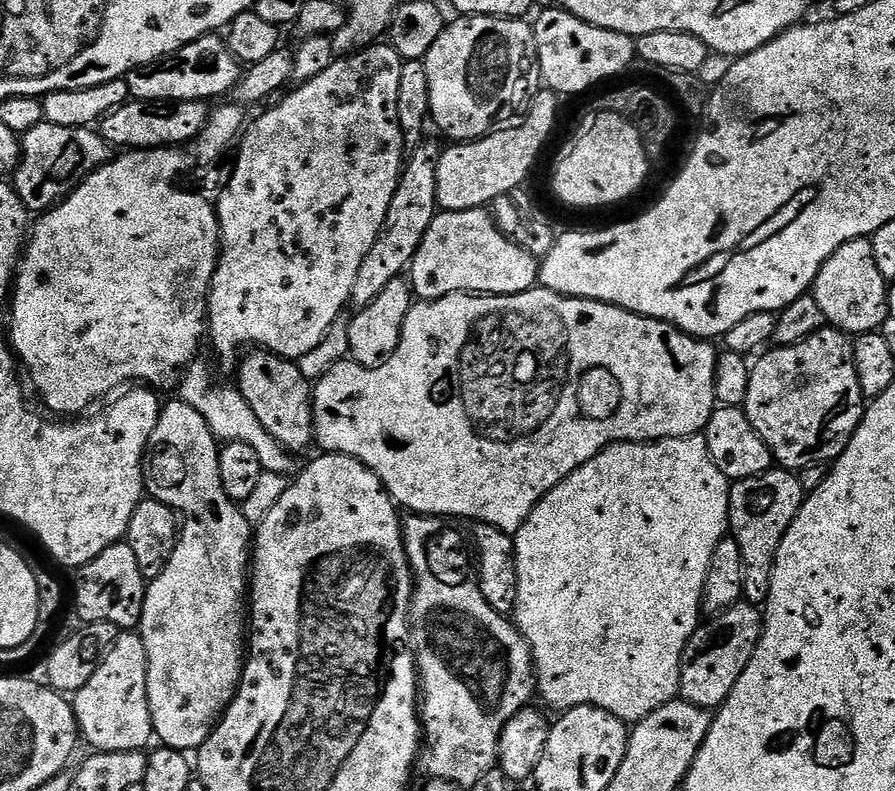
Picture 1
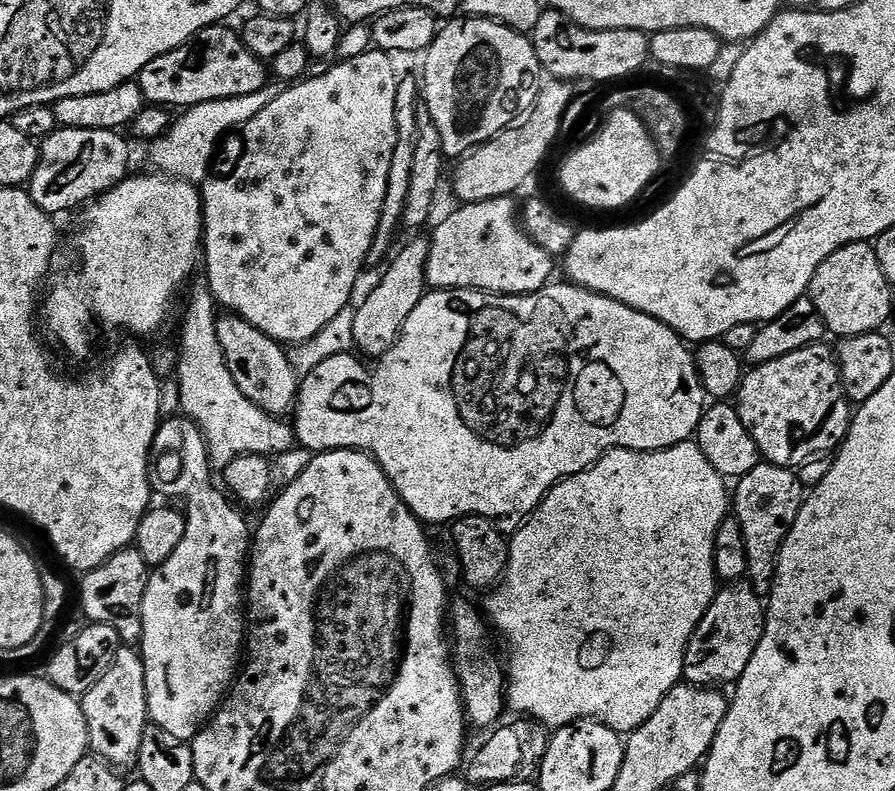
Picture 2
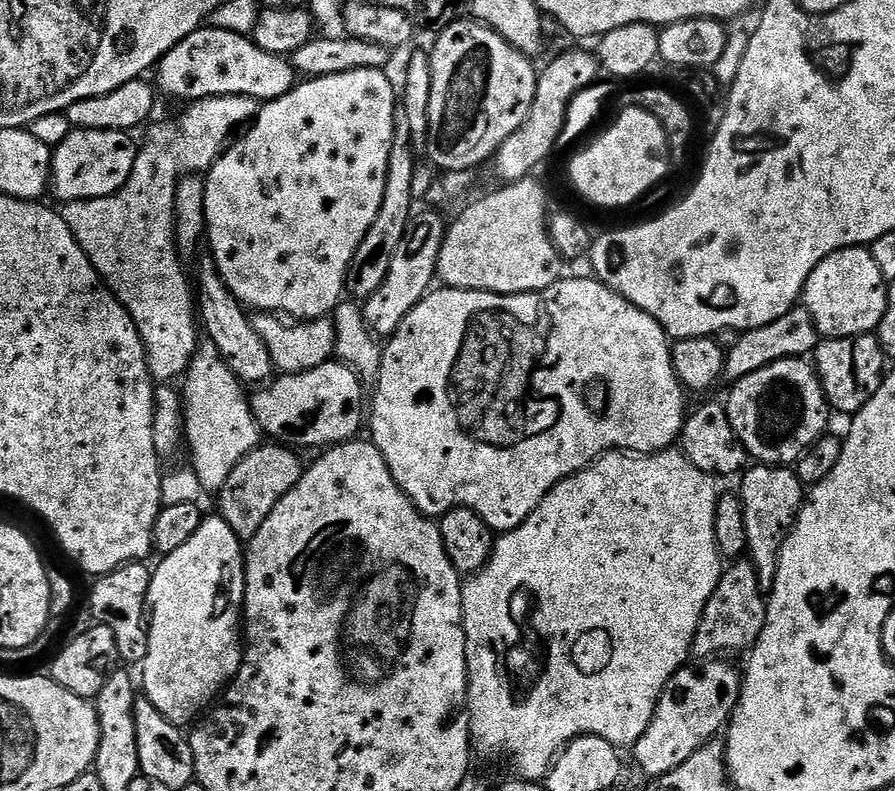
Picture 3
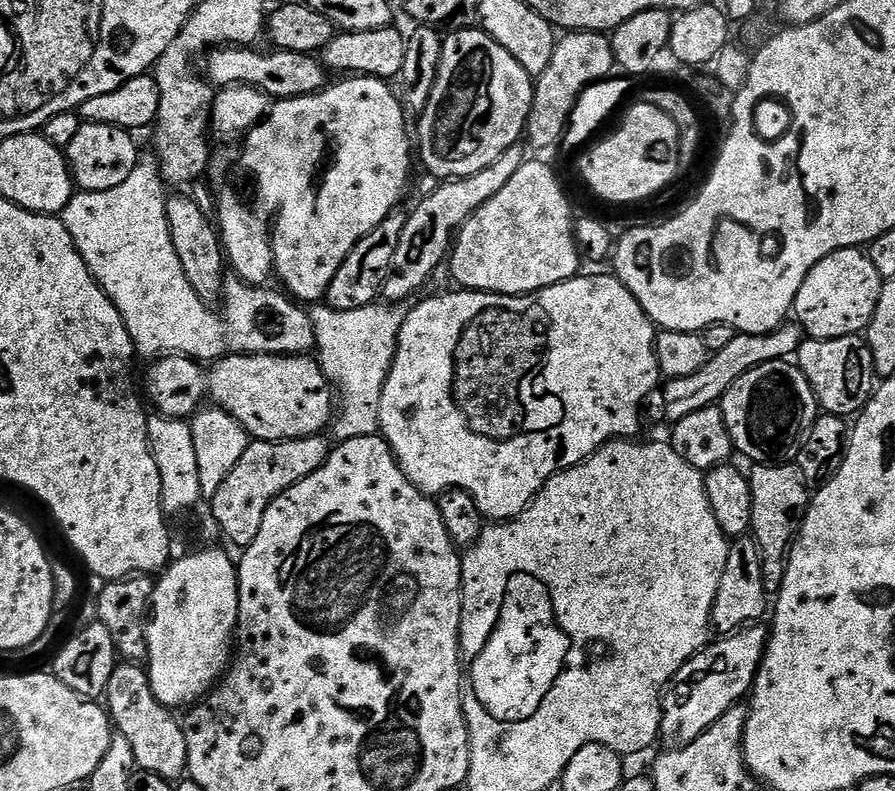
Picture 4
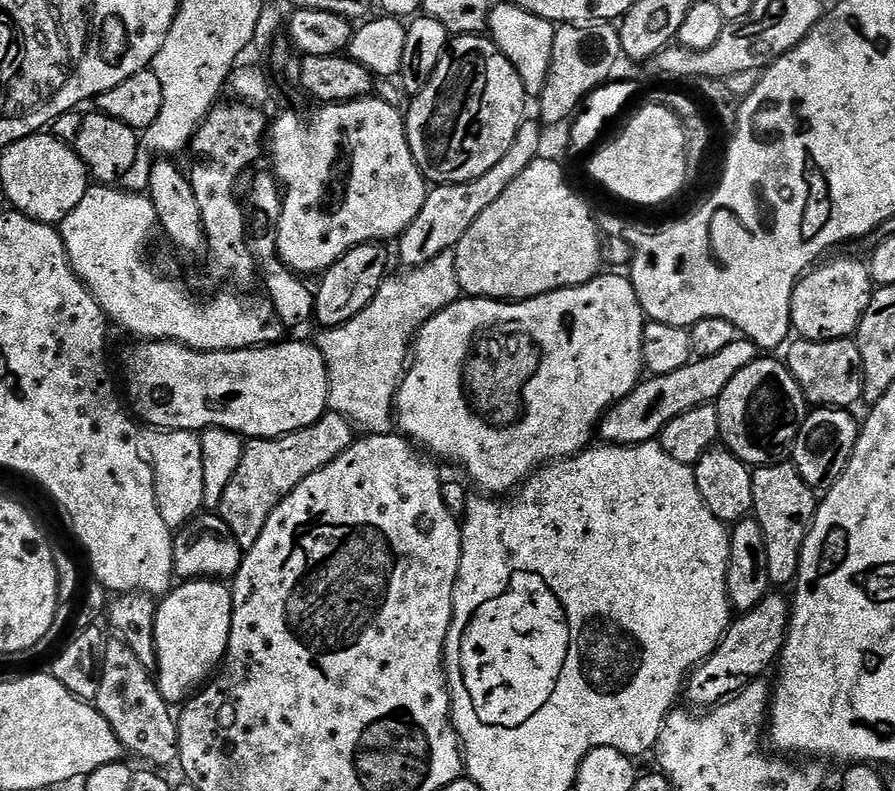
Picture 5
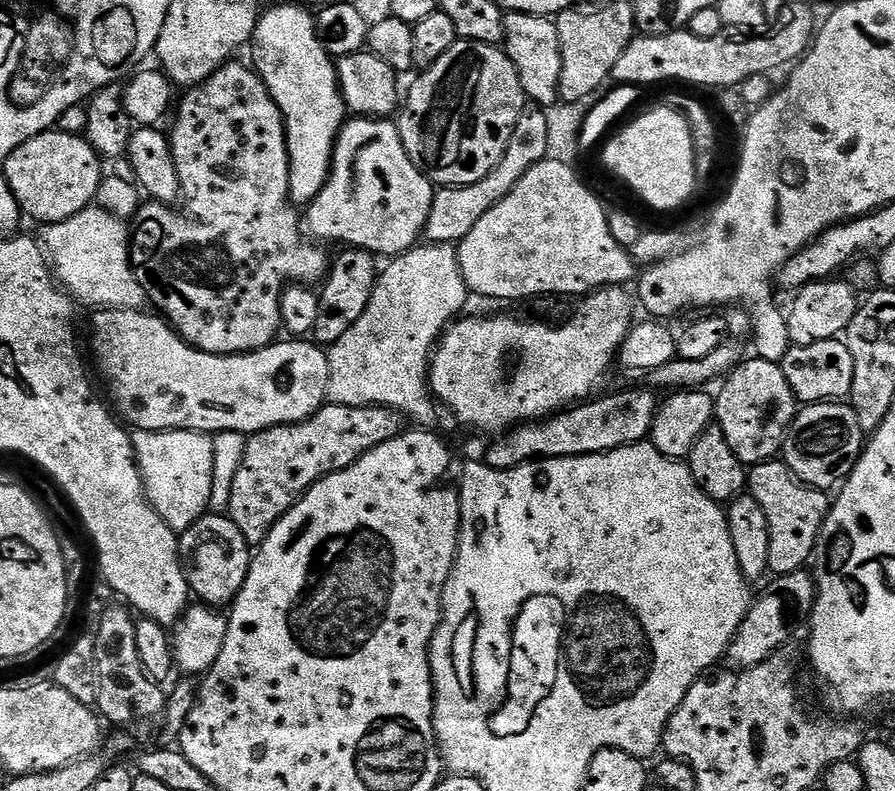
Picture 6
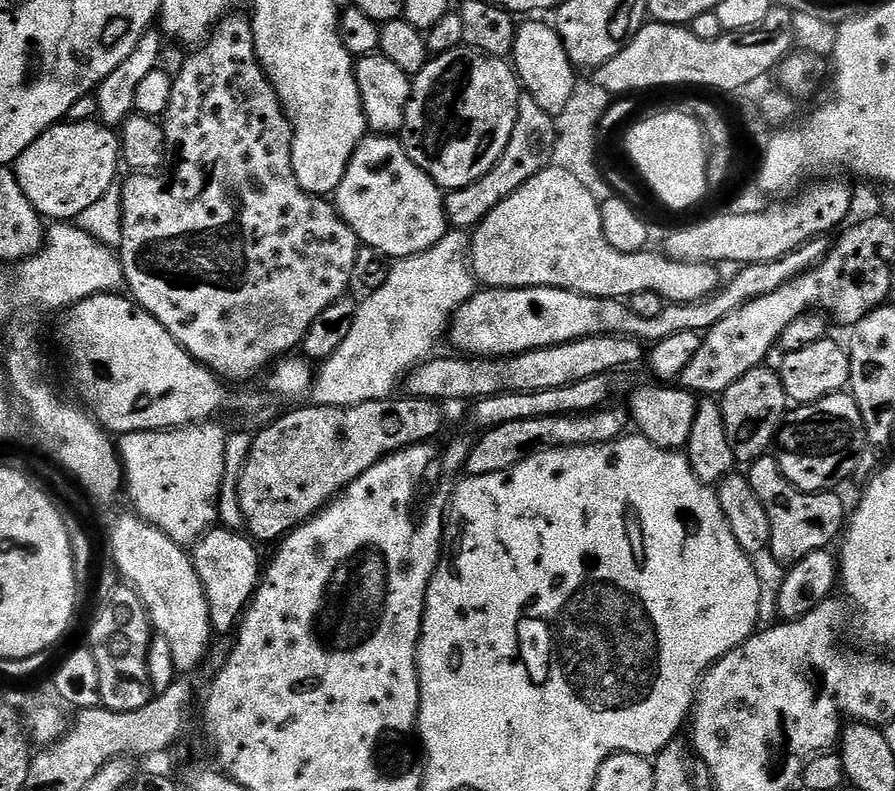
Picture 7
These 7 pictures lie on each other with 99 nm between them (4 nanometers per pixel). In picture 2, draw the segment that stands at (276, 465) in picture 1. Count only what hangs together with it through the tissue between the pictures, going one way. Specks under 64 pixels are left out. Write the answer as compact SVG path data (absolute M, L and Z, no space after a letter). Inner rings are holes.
M200 278L191 285L188 296L188 318L180 330L180 352L178 351L178 363L174 369L176 376L175 391L180 394L180 412L187 419L193 420L198 426L198 430L203 434L204 441L208 444L208 457L213 469L223 470L234 462L234 458L243 456L266 456L269 458L280 456L283 452L288 452L291 448L297 447L296 433L291 423L283 419L271 416L262 411L234 382L234 377L230 375L230 366L226 366L226 354L222 354L222 345L218 342L218 326L216 317L218 315L218 305L211 286L207 279Z

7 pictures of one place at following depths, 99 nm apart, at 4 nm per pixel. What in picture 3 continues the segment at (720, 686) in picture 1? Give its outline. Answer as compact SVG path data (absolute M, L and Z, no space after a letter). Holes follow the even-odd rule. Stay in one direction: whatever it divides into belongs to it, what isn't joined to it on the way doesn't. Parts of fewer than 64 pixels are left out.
M741 558L729 563L720 573L720 581L714 594L710 594L710 602L706 602L706 610L694 634L691 655L695 659L697 656L697 661L707 662L728 654L724 652L743 653L751 649L762 634L762 626L766 626L767 613L766 596L758 586L758 574L752 561Z

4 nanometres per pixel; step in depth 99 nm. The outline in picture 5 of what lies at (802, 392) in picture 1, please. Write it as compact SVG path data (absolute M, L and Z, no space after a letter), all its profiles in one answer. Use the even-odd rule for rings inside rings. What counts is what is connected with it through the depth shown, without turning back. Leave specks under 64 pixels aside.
M758 358L746 366L746 370L738 370L726 390L714 402L718 410L718 426L720 427L720 440L723 447L730 449L742 462L749 466L763 466L766 464L782 464L791 457L792 447L796 445L798 434L806 422L810 405L808 399L802 394L802 386L790 374L787 363L776 360Z

